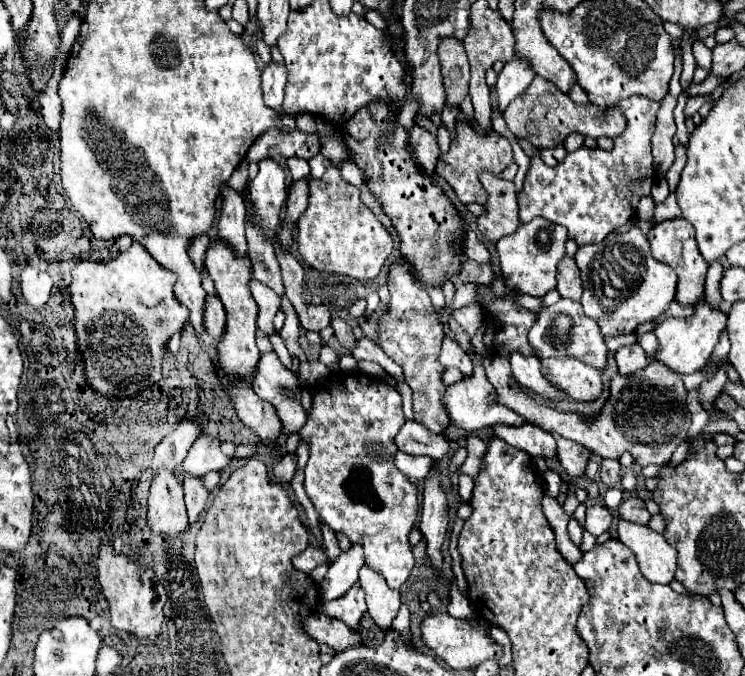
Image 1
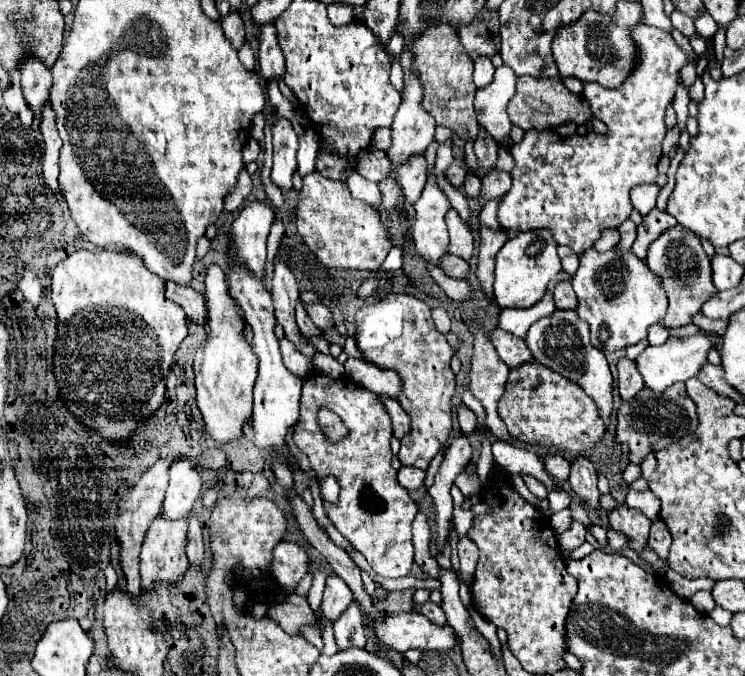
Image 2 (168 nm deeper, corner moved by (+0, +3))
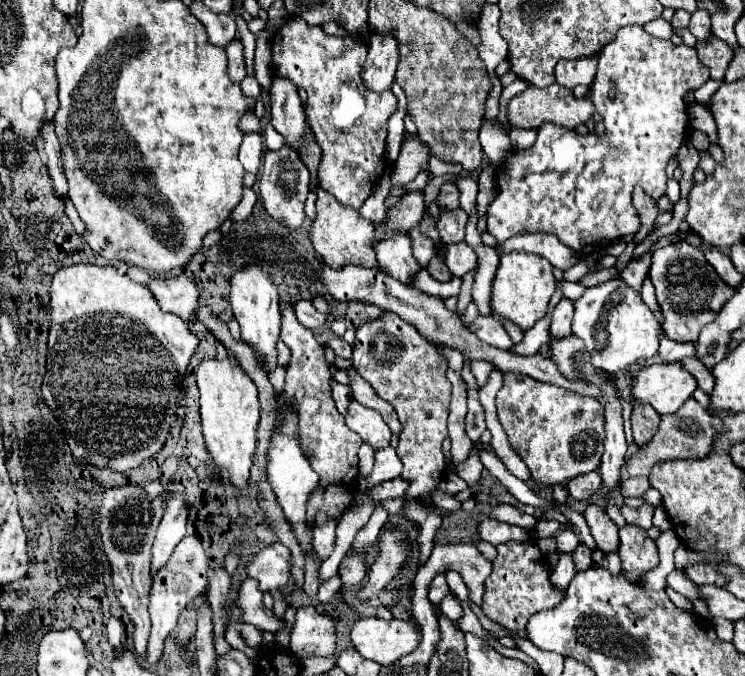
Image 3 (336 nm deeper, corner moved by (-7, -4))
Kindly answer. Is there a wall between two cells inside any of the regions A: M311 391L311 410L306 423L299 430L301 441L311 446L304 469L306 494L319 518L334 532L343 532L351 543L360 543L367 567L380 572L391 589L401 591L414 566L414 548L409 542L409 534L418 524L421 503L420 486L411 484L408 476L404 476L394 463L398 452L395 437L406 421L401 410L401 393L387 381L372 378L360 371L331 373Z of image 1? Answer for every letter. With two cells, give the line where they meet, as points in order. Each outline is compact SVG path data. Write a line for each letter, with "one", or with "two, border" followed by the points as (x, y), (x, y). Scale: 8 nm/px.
A: one

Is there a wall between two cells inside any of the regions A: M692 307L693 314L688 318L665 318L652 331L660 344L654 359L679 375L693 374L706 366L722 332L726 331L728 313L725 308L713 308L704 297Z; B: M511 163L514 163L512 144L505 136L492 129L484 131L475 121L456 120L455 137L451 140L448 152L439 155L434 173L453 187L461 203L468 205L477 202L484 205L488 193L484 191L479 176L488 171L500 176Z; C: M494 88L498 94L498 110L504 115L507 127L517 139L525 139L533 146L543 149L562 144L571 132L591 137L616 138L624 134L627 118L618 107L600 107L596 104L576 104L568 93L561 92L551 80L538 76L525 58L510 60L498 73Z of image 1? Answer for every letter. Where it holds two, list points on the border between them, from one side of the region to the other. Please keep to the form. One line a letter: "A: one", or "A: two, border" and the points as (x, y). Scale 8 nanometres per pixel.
A: one
B: one
C: two, border (535, 74), (529, 85), (504, 108), (502, 113)

